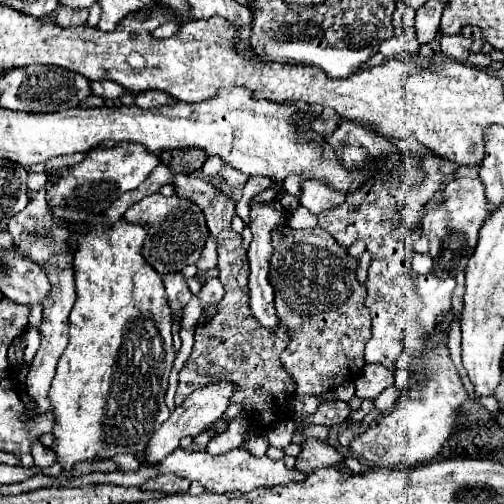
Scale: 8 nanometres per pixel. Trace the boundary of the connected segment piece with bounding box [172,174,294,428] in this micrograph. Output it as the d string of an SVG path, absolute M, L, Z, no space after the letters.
M178 174L176 180L172 180L172 186L180 198L192 200L204 212L208 232L218 242L218 270L220 282L226 290L222 302L218 304L216 316L196 326L192 354L188 356L184 368L178 374L180 384L176 390L176 406L180 406L184 398L190 396L196 388L228 380L236 386L236 392L232 394L232 404L242 406L240 416L254 420L266 428L276 426L290 418L288 398L294 394L294 380L280 362L280 354L284 352L290 338L284 326L278 326L270 332L262 328L250 314L246 252L240 248L240 234L230 228L230 220L234 216L234 202L220 190L214 190L206 180L196 180L188 174Z

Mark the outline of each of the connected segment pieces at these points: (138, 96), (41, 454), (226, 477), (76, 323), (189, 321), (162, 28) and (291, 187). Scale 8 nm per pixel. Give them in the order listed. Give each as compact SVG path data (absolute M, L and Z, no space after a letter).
M146 90L146 92L136 92L134 94L134 102L136 106L142 106L142 108L156 108L160 104L168 104L168 102L176 102L174 98L170 98L166 92L160 92L160 90Z
M40 442L32 444L32 456L34 456L34 464L38 468L48 468L54 464L54 456L46 450L46 446L42 446Z
M178 448L176 452L172 452L170 456L166 456L166 460L162 464L156 466L160 470L160 474L178 474L184 476L188 480L200 482L206 492L216 492L216 494L226 494L226 492L252 492L256 488L274 488L274 486L284 486L284 484L292 484L296 480L304 480L306 476L298 470L288 470L284 466L282 460L270 460L268 456L252 456L246 450L230 450L226 454L218 454L218 456L210 456L208 452L200 450L200 452L188 452Z
M118 220L112 228L90 226L78 242L78 252L74 256L76 302L70 312L70 338L48 390L54 414L54 444L50 450L56 454L56 462L66 474L70 474L72 466L78 462L112 460L120 452L126 454L130 450L128 446L146 448L150 436L170 416L164 394L176 358L172 346L172 310L162 278L140 254L144 238L144 226Z
M192 296L192 300L184 306L184 314L182 314L182 328L190 328L194 324L198 324L202 316L202 306L200 306L200 298Z
M172 20L172 22L164 22L160 24L156 30L152 30L152 38L168 38L168 36L174 36L178 32L178 26L180 22L178 20Z
M296 176L288 177L283 182L284 189L290 193L291 195L295 196L296 198L300 199L301 196L301 178Z

